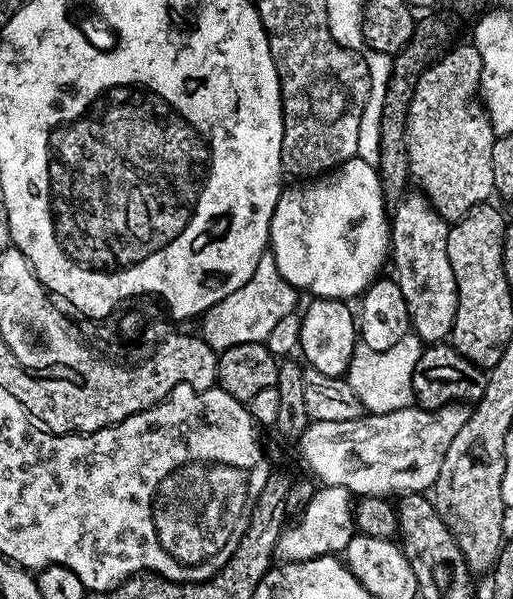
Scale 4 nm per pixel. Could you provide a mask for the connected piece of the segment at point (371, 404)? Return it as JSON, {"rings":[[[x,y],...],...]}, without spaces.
{"rings":[[[412,332],[405,334],[399,344],[383,351],[367,348],[364,344],[358,344],[354,348],[349,361],[347,380],[351,388],[355,388],[355,396],[359,396],[362,407],[368,413],[386,414],[396,410],[408,410],[414,405],[413,373],[415,364],[419,364],[422,349],[421,339]]]}

